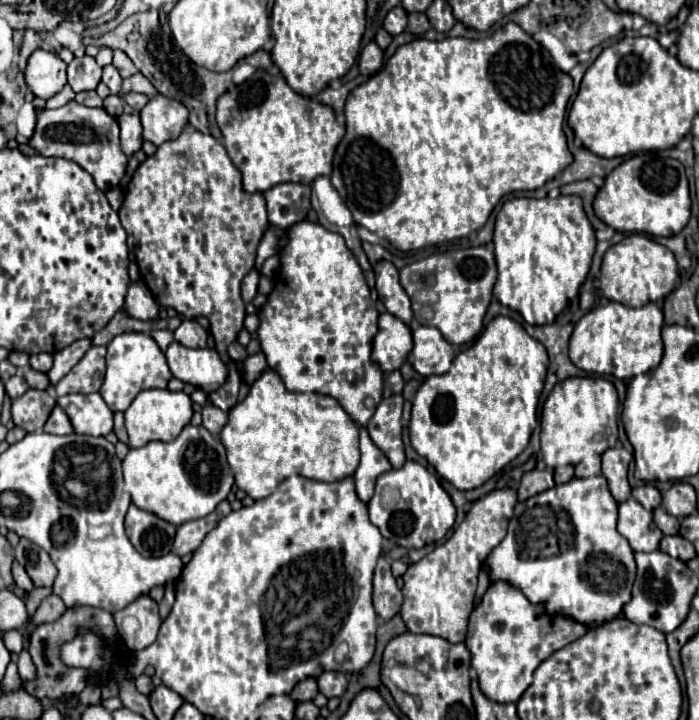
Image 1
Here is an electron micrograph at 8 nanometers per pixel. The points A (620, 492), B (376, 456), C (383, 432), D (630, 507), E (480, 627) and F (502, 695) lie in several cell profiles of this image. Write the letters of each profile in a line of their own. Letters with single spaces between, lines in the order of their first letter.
A
B
C
D
E F

